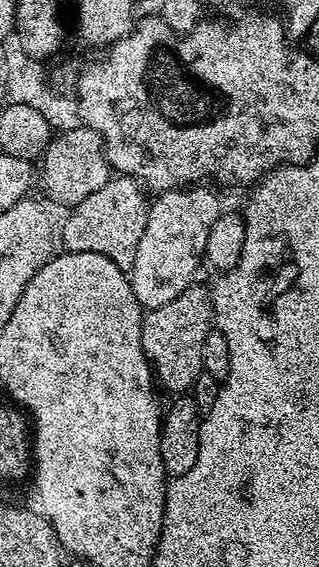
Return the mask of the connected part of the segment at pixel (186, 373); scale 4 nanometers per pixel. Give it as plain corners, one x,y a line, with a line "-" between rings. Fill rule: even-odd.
192,285
181,293
181,297
173,297
169,305
150,308
143,316
143,348
148,359
151,360
153,375
160,384
164,383
171,391
175,393
187,393
191,386
199,379
199,374
204,374
203,366
203,347
206,345
206,338
213,329
213,320
215,318
215,305
213,295
210,290
207,291
200,285

